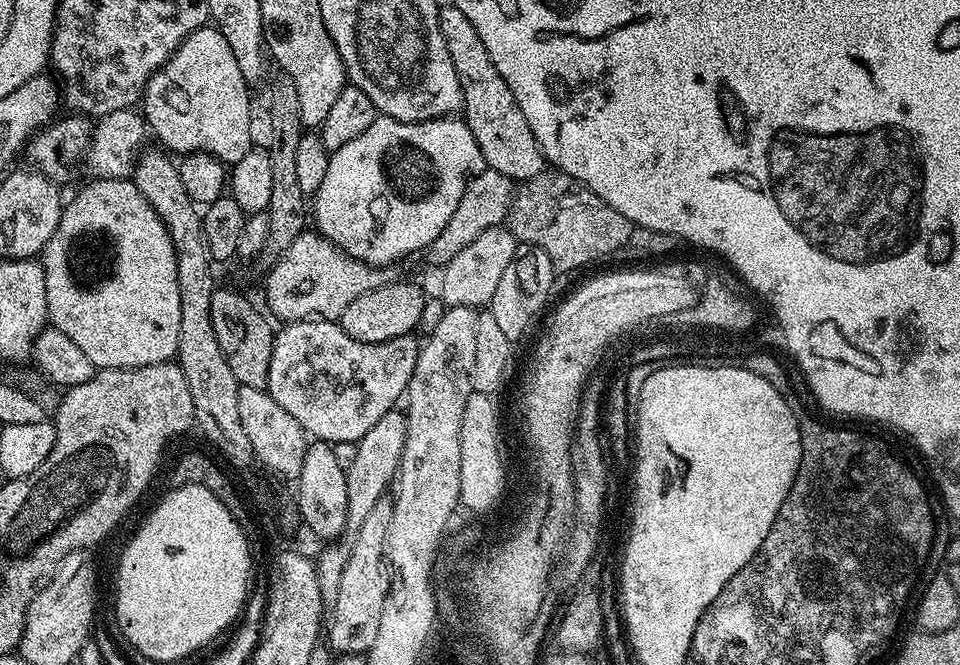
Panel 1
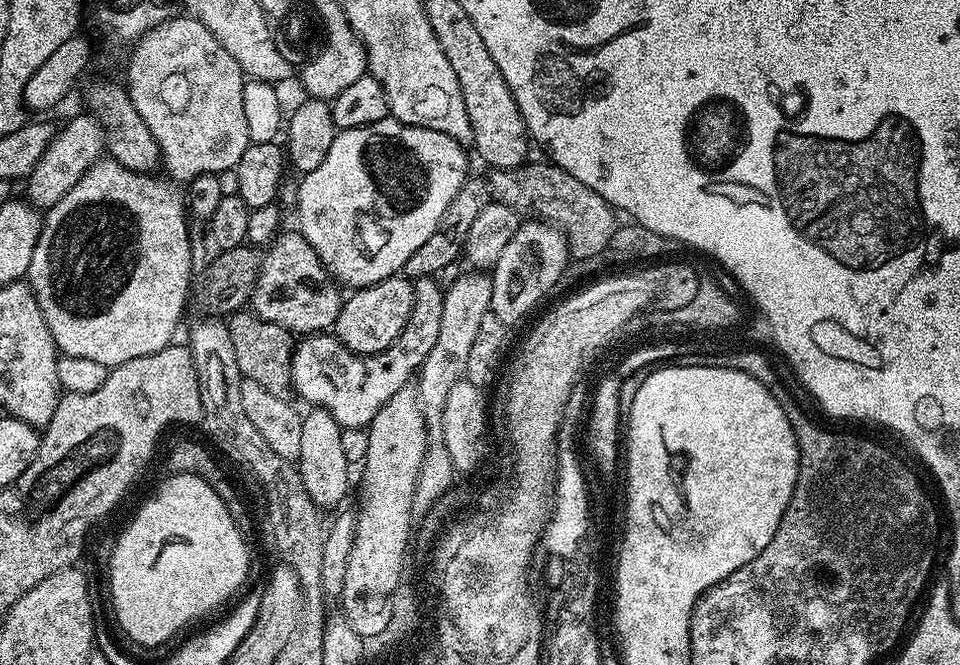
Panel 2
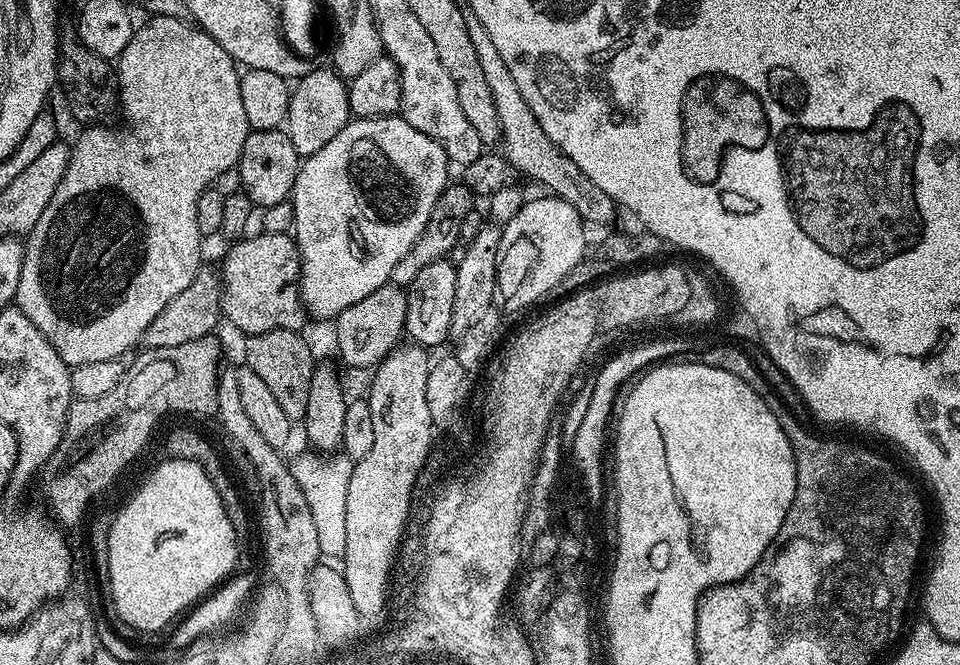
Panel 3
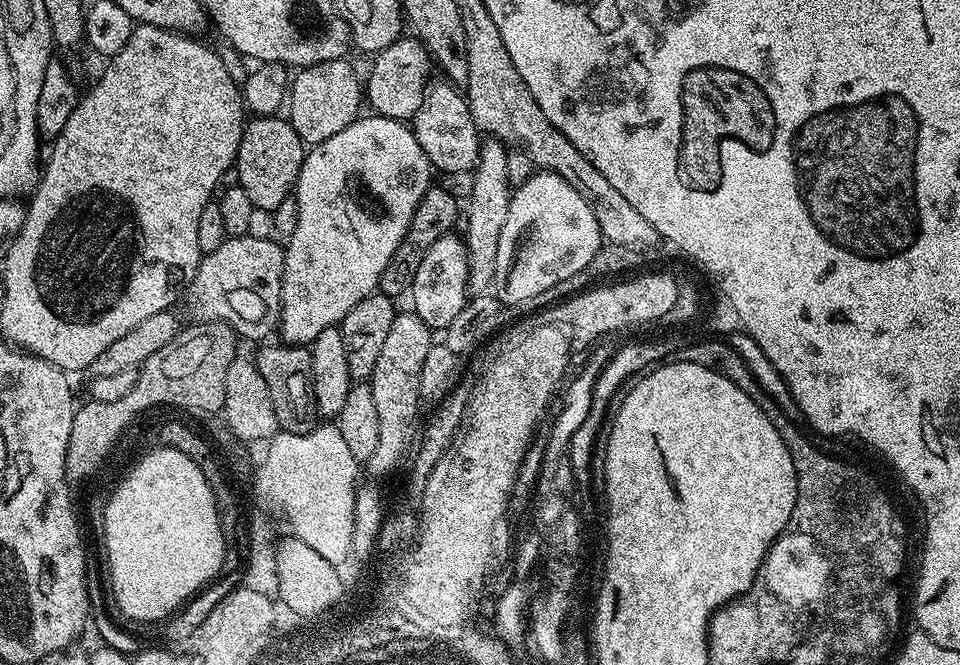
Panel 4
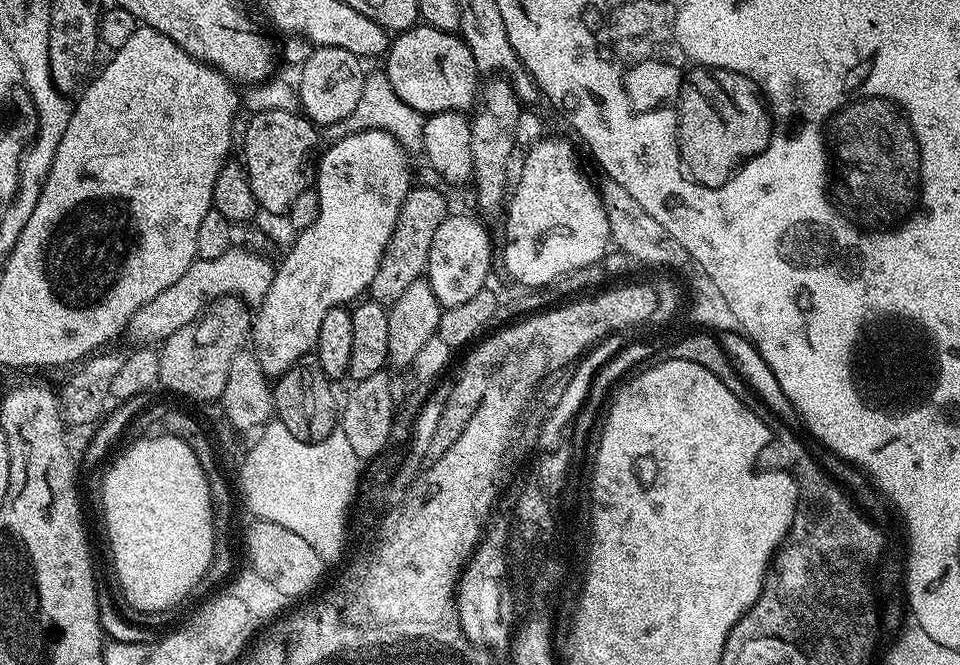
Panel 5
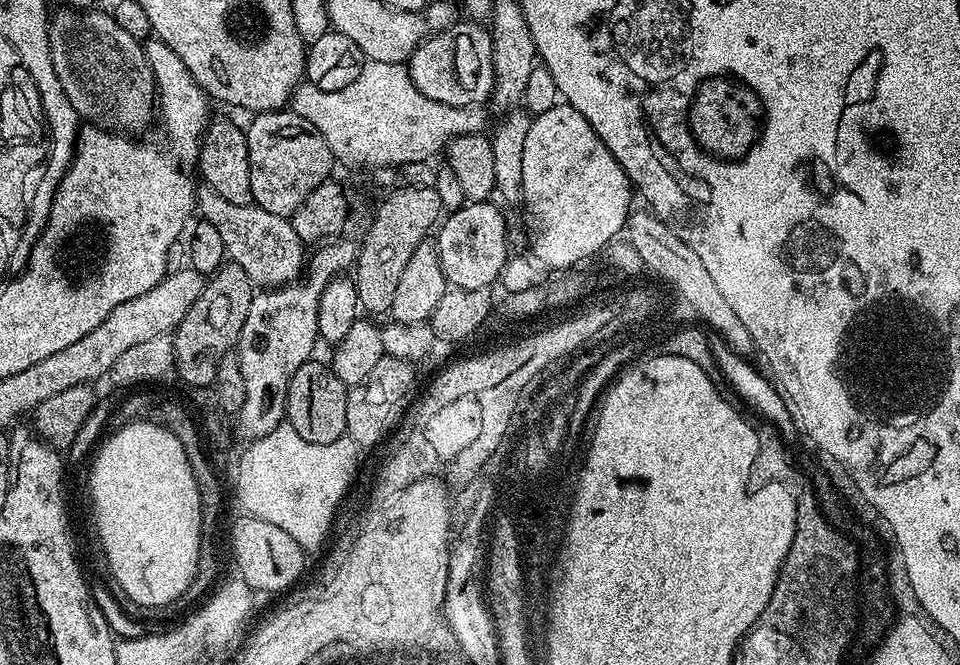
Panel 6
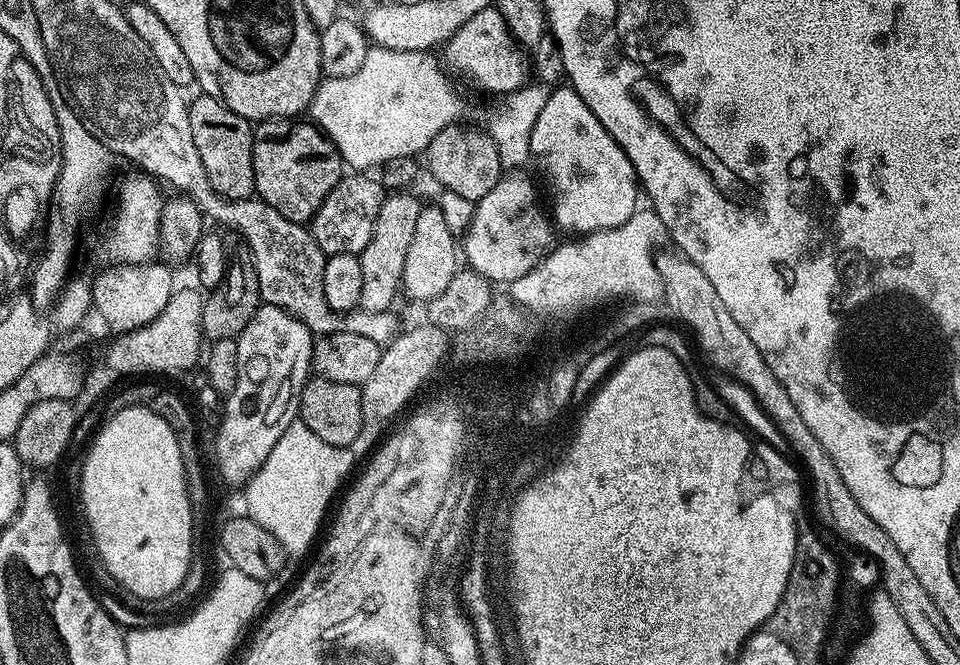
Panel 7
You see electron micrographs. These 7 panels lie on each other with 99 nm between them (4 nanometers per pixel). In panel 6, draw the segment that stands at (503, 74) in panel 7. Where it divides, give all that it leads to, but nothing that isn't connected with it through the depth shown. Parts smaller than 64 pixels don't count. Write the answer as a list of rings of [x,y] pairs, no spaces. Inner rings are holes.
[[[480,22],[451,24],[445,32],[436,32],[420,41],[406,67],[414,86],[434,102],[456,107],[483,105],[496,86],[491,31]]]

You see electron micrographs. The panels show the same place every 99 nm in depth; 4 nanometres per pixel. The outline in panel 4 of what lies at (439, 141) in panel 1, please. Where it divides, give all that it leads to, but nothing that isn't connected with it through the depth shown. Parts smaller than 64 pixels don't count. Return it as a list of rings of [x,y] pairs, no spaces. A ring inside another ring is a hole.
[[[375,114],[361,115],[352,124],[346,126],[344,130],[339,130],[338,134],[333,134],[330,138],[320,144],[313,144],[304,153],[302,170],[296,179],[294,195],[298,202],[298,226],[294,226],[292,235],[287,237],[286,247],[284,248],[284,273],[282,274],[282,306],[280,307],[280,327],[278,336],[285,344],[293,346],[308,346],[322,330],[334,328],[340,321],[362,302],[362,298],[372,295],[380,287],[382,270],[394,258],[394,250],[406,238],[410,230],[410,222],[414,218],[414,210],[418,210],[418,202],[427,194],[429,188],[434,184],[434,169],[431,162],[426,158],[422,146],[418,146],[418,138],[412,133],[411,127],[405,121],[395,120],[393,116],[377,116]]]

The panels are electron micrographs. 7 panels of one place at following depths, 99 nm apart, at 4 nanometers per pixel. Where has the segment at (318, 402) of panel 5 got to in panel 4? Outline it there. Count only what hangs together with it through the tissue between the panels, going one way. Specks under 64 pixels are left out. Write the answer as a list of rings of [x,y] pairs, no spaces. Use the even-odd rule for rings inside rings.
[[[268,342],[260,353],[254,356],[258,374],[266,381],[266,390],[270,390],[270,402],[274,402],[274,414],[281,429],[294,434],[306,434],[318,427],[316,398],[312,393],[312,354],[307,347],[293,346],[283,342]]]

